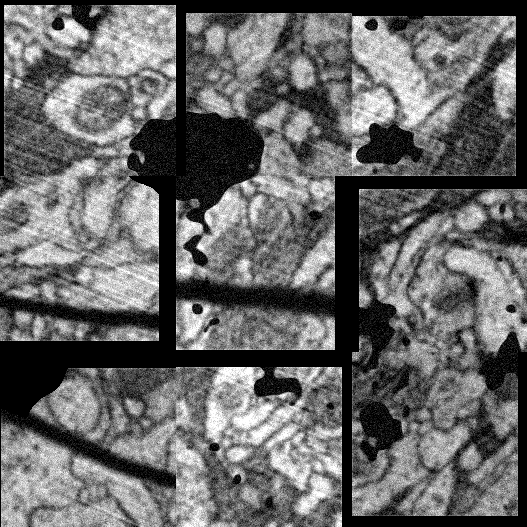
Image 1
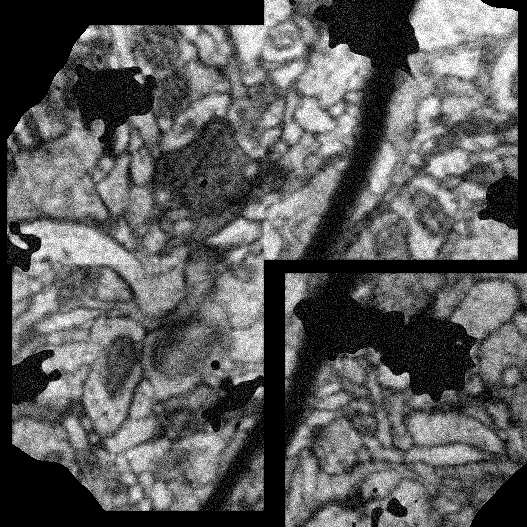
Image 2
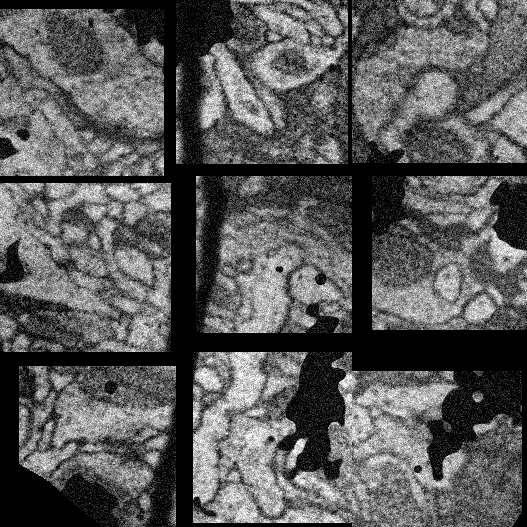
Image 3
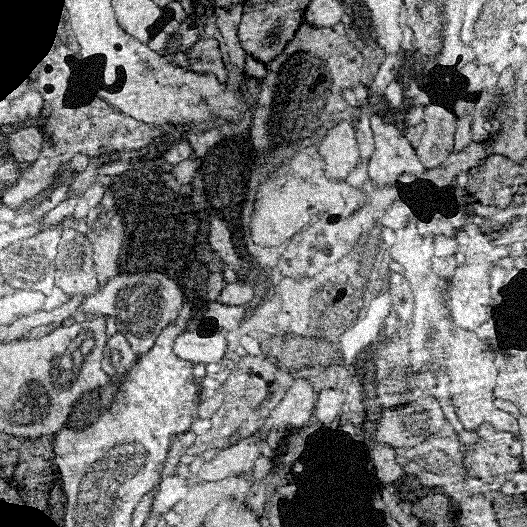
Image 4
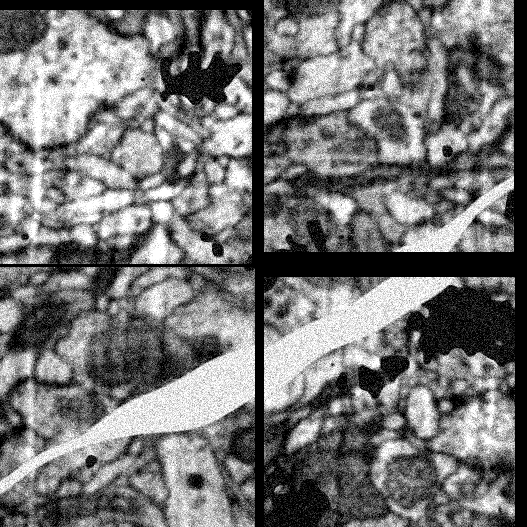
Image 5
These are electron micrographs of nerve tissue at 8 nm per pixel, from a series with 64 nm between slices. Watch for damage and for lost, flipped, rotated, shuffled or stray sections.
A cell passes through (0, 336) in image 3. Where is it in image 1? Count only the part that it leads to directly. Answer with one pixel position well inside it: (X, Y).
(321, 188)

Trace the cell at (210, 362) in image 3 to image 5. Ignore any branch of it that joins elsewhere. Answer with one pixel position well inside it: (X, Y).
(195, 197)

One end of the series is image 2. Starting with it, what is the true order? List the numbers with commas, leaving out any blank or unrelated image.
2, 5, 4, 1, 3

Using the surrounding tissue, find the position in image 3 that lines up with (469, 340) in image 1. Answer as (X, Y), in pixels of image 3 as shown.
(470, 121)

